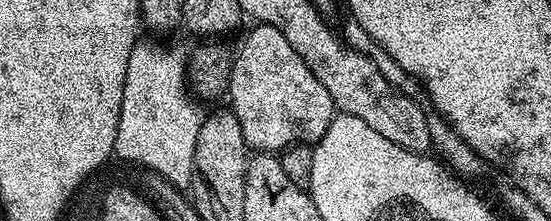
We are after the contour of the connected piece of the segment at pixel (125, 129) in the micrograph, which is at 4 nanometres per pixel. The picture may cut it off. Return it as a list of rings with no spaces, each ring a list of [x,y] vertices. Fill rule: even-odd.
[[[136,40],[133,51],[129,55],[129,67],[125,71],[125,87],[123,88],[123,98],[121,99],[121,119],[117,123],[117,139],[115,140],[116,158],[123,161],[132,161],[135,165],[144,165],[147,169],[152,169],[155,173],[160,173],[171,185],[176,185],[176,190],[183,191],[190,181],[193,181],[195,173],[195,148],[197,147],[197,131],[203,126],[204,114],[199,113],[200,102],[193,96],[187,83],[187,60],[185,53],[179,49],[158,49],[151,41]]]

